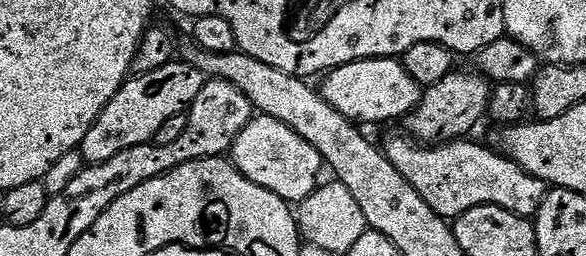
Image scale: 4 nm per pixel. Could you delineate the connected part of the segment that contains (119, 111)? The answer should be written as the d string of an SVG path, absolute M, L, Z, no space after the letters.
M179 59L170 61L157 71L132 76L120 87L117 95L109 99L109 107L101 111L97 123L89 127L89 135L85 135L79 144L78 150L84 162L87 165L105 163L105 159L113 159L117 151L129 151L129 147L154 142L157 131L161 131L169 119L186 114L197 95L201 95L204 80L201 71Z

